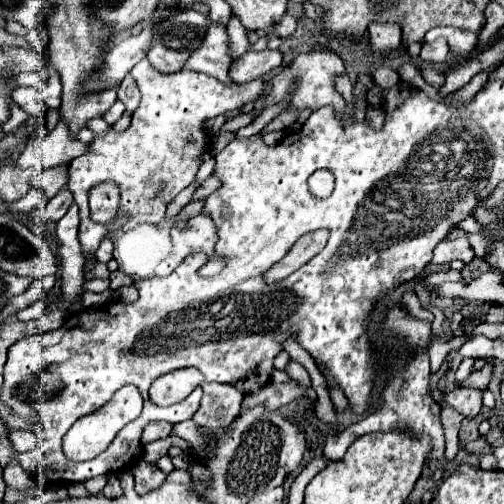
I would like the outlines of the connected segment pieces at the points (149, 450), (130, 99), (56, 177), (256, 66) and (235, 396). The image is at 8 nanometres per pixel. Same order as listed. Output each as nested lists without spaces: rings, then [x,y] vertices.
[[[173,432],[168,438],[158,439],[154,442],[147,444],[144,447],[142,458],[148,463],[155,463],[159,457],[166,455],[171,446],[178,446],[184,451],[189,448],[188,443],[182,438],[178,438]]]
[[[127,75],[121,81],[121,85],[117,87],[117,95],[119,95],[119,101],[123,101],[123,105],[125,105],[125,111],[131,115],[137,109],[139,99],[141,99],[141,93],[139,93],[139,89],[135,85],[135,79],[131,75]]]
[[[67,165],[45,169],[39,177],[31,179],[31,187],[45,191],[47,197],[53,197],[59,191],[59,185],[63,185],[63,177],[67,177],[67,173],[63,173],[63,169],[67,169]]]
[[[265,49],[263,51],[247,51],[231,63],[229,75],[235,83],[255,81],[283,63],[283,53]]]
[[[205,383],[203,399],[197,413],[191,417],[205,429],[219,429],[229,425],[241,411],[243,393],[231,383]]]

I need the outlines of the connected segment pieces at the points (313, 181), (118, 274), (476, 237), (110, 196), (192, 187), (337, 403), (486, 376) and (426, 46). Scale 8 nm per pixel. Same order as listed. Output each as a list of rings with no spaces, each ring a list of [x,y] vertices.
[[[323,169],[316,174],[312,174],[308,179],[308,186],[310,192],[317,198],[325,199],[330,196],[334,189],[335,178],[333,174]]]
[[[117,269],[117,271],[111,273],[111,285],[109,285],[109,289],[115,291],[115,289],[119,289],[119,287],[123,287],[123,285],[131,285],[131,283],[133,283],[133,279],[131,279],[129,275],[125,275],[123,271]]]
[[[466,232],[466,237],[468,238],[475,255],[480,258],[484,258],[485,253],[487,252],[487,247],[489,246],[489,241],[485,239],[480,234]]]
[[[99,183],[89,193],[91,219],[109,225],[119,217],[119,187],[115,183]]]
[[[193,182],[183,191],[181,191],[174,200],[168,204],[166,217],[172,217],[179,213],[179,211],[192,200],[192,195],[200,186],[199,183]]]
[[[327,385],[327,388],[334,408],[339,412],[344,411],[348,406],[344,392],[339,388],[332,388],[329,385]]]
[[[485,363],[479,371],[473,371],[465,381],[457,383],[457,387],[475,387],[475,389],[487,389],[489,379],[491,379],[493,363]]]
[[[439,39],[435,43],[423,43],[421,47],[421,59],[423,61],[433,61],[433,63],[443,63],[449,55],[449,47],[445,39]]]

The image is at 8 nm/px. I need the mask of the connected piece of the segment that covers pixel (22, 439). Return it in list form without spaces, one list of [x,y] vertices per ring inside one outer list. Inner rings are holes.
[[[12,430],[9,439],[17,454],[23,453],[23,451],[27,452],[27,445],[33,445],[33,439],[35,439],[35,445],[38,444],[38,439],[33,437],[33,433],[30,431]],[[27,437],[29,437],[29,441],[27,441]]]

